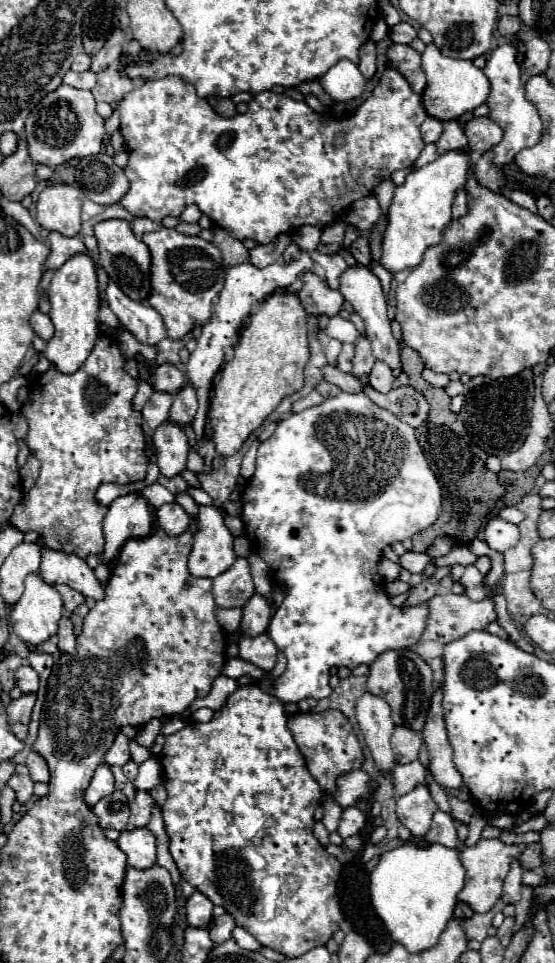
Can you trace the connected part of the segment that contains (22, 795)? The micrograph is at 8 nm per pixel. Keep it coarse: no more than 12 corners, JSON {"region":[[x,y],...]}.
{"region":[[17,764],[7,786],[25,804],[33,796],[33,780],[25,764]]}

